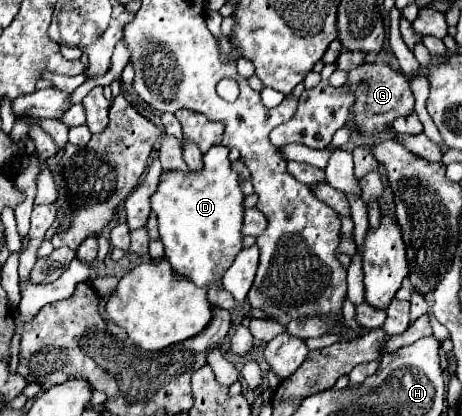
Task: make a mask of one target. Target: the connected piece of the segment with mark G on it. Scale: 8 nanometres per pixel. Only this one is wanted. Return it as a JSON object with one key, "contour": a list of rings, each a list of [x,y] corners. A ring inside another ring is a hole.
{"contour":[[[365,63],[365,65],[361,65],[361,69],[349,71],[347,87],[353,89],[353,93],[357,97],[357,101],[353,105],[353,115],[365,137],[375,137],[393,119],[407,117],[413,113],[415,97],[409,89],[409,81],[399,71],[393,71],[385,63]]]}

